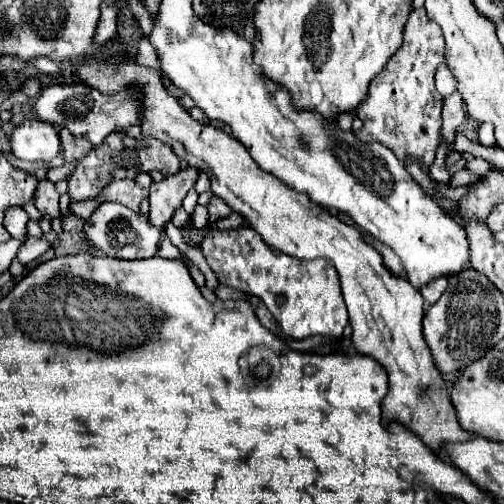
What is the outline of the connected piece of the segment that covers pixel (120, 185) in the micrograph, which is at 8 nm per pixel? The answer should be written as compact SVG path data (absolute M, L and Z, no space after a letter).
M121 179L121 181L113 181L113 185L107 185L105 189L101 189L101 193L97 193L97 201L117 201L121 205L127 205L131 211L139 213L139 205L143 199L149 197L149 189L139 187L135 183L135 179Z

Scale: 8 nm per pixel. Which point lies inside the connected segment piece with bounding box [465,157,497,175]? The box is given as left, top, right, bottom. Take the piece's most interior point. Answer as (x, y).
(479, 166)

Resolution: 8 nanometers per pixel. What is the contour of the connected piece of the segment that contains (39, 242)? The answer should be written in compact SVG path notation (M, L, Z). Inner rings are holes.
M27 237L17 253L17 259L21 265L27 265L33 259L37 259L39 255L43 255L47 249L49 249L47 237Z

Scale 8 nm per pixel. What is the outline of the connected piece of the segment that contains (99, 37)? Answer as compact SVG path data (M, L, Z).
M105 9L105 17L101 17L97 27L95 43L105 43L115 35L117 31L116 11L115 9Z

